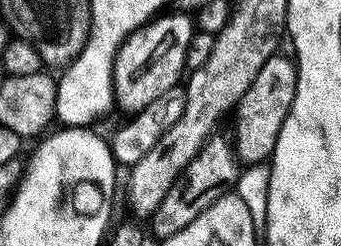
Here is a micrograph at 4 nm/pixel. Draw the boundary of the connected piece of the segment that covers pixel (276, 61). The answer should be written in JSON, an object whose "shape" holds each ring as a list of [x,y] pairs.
{"shape":[[[275,53],[272,57],[268,57],[268,61],[264,61],[264,69],[256,73],[252,85],[236,105],[236,110],[238,109],[236,153],[241,160],[250,165],[269,160],[273,156],[274,146],[280,137],[280,129],[296,97],[298,65],[289,54],[288,56],[282,54]]]}

